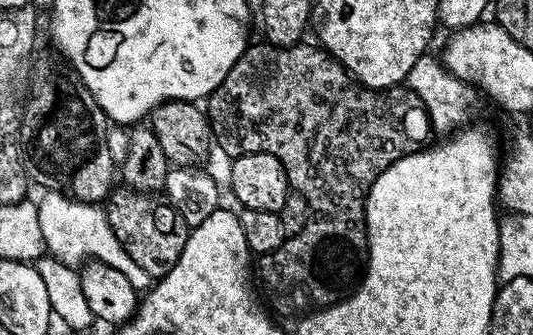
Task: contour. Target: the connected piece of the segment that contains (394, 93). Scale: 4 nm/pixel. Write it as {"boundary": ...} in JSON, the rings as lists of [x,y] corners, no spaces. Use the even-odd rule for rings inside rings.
{"boundary":[[[258,40],[255,46],[254,43],[247,45],[245,52],[240,55],[234,67],[228,72],[228,76],[224,76],[222,83],[210,93],[204,106],[206,117],[210,119],[210,133],[217,149],[219,146],[224,153],[230,154],[231,159],[239,158],[245,154],[276,156],[276,160],[280,160],[280,164],[284,164],[284,172],[286,179],[290,182],[291,191],[304,196],[310,209],[310,220],[299,234],[287,237],[286,241],[280,244],[280,248],[276,248],[276,252],[261,255],[256,262],[257,281],[260,286],[260,281],[262,281],[262,286],[266,289],[271,304],[282,314],[290,314],[293,310],[310,312],[315,308],[335,306],[337,302],[342,301],[347,293],[346,285],[350,281],[353,283],[363,273],[366,264],[366,194],[380,176],[380,172],[389,168],[391,162],[409,154],[415,154],[417,150],[423,149],[431,141],[431,139],[429,140],[430,136],[432,137],[429,112],[426,110],[425,104],[405,85],[389,86],[387,90],[369,90],[367,86],[363,86],[361,82],[351,78],[346,73],[346,69],[328,51],[323,50],[321,45],[306,45],[299,44],[279,48],[262,40]]]}

